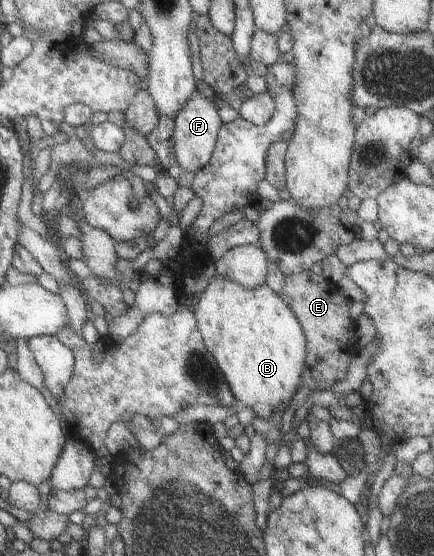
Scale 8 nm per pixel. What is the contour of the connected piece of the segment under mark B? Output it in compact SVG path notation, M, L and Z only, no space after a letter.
M219 275L196 298L199 300L196 307L198 325L236 400L245 407L251 407L256 417L266 420L278 408L286 409L306 369L307 345L303 328L285 300L267 285L245 288Z

